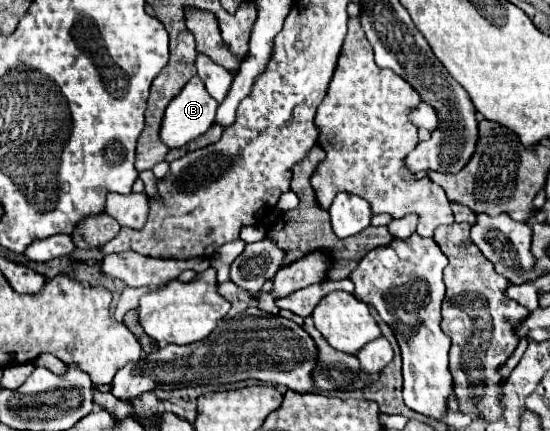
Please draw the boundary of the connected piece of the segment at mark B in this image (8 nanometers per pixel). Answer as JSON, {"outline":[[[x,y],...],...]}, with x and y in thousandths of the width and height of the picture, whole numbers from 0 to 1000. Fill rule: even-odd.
{"outline":[[[355,174],[333,211],[304,244],[293,285],[293,327],[315,346],[369,313],[391,281],[395,234],[373,211],[369,188]]]}

